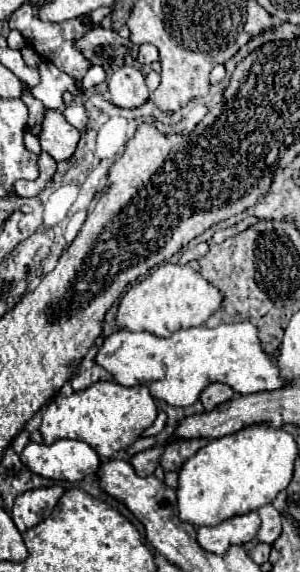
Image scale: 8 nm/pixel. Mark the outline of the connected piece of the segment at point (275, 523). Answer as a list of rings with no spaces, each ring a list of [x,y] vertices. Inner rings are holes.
[[[266,504],[258,510],[258,516],[262,518],[262,526],[258,530],[258,540],[272,544],[278,540],[278,536],[282,534],[282,520],[278,510],[272,504]]]

